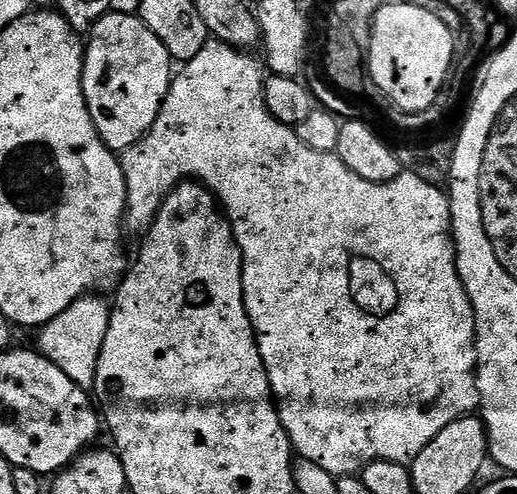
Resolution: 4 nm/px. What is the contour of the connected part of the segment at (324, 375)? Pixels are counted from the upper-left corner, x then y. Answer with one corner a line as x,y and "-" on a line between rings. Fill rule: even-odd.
210,41
190,63
184,64
174,74
167,97
161,103
151,129
135,145
119,155
127,187
124,226
138,233
148,231
163,201
180,183
199,181
201,186
209,188
216,195
225,218
233,227
233,236
241,250
245,308
253,332
257,334
259,353
263,357
263,365
273,390
273,401
294,452
336,477
357,475
369,463
380,459
412,464
413,459
423,453
425,446
439,437
447,425
451,425
451,421
464,419
479,407
475,313
457,272
457,248
453,246
453,215
449,211
448,194
442,188
427,185
427,181
412,173
403,173
386,183
363,181
358,175
346,171
336,154
321,155
315,149
307,149
307,145
299,141
296,130
275,121
275,117
271,117
265,107
263,89
267,75
262,60
257,59
253,53
246,53
226,43

